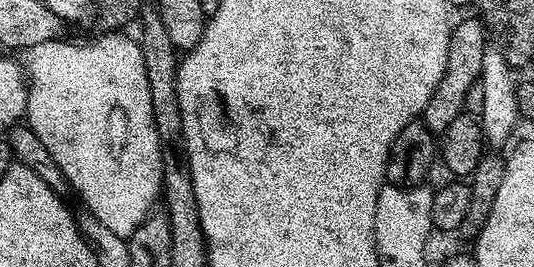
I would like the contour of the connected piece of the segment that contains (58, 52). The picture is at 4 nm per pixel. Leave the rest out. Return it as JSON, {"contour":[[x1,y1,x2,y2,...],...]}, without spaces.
{"contour":[[104,32,101,38,96,38,93,42,88,42,85,46,75,46,72,42,57,40,38,44,36,47,30,47,23,55,22,62,26,67,26,77,28,79,28,112,26,115,26,124,42,140,46,152,58,164,58,168,64,173,69,187,78,197,84,201,83,209,92,214,106,228,110,228,114,234,122,239,128,239,142,224,142,220,153,213,155,204,162,194,162,179,164,177,164,159,160,156,159,136,155,131,154,113,151,112,150,85,147,84,146,67,143,64,142,52,140,51,139,41,135,37,127,38,124,32]]}

